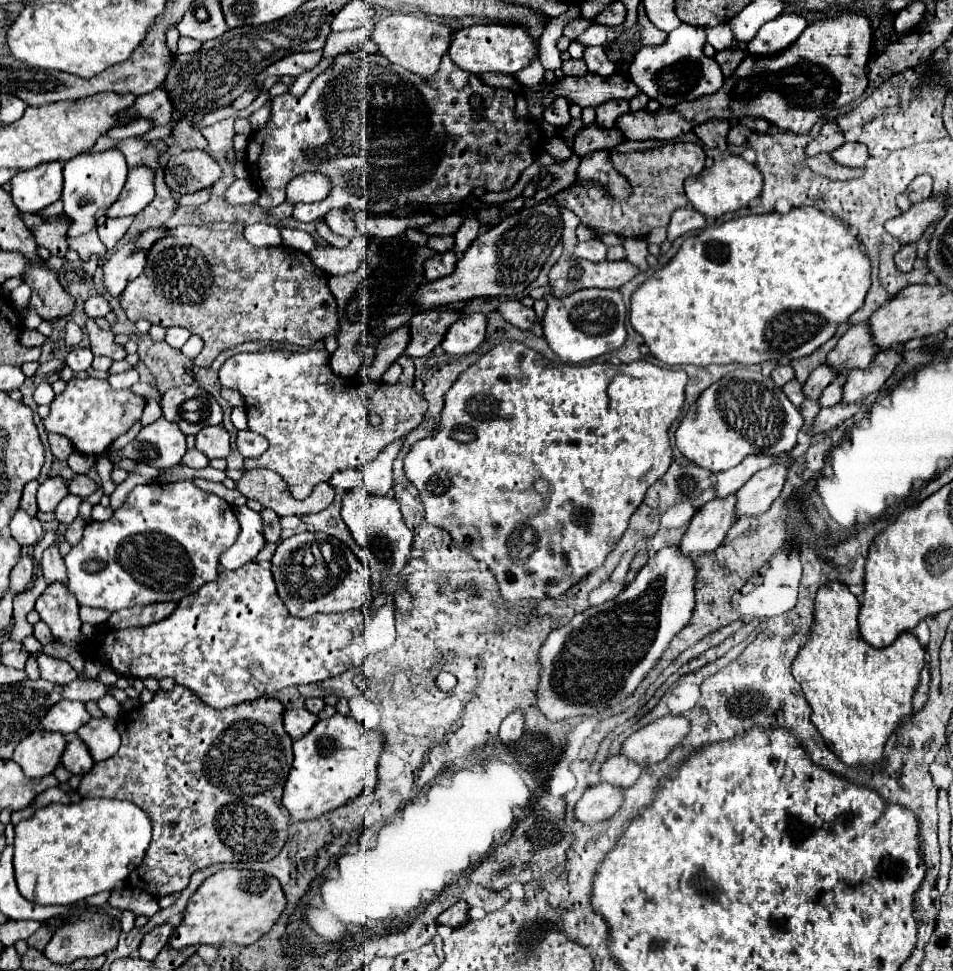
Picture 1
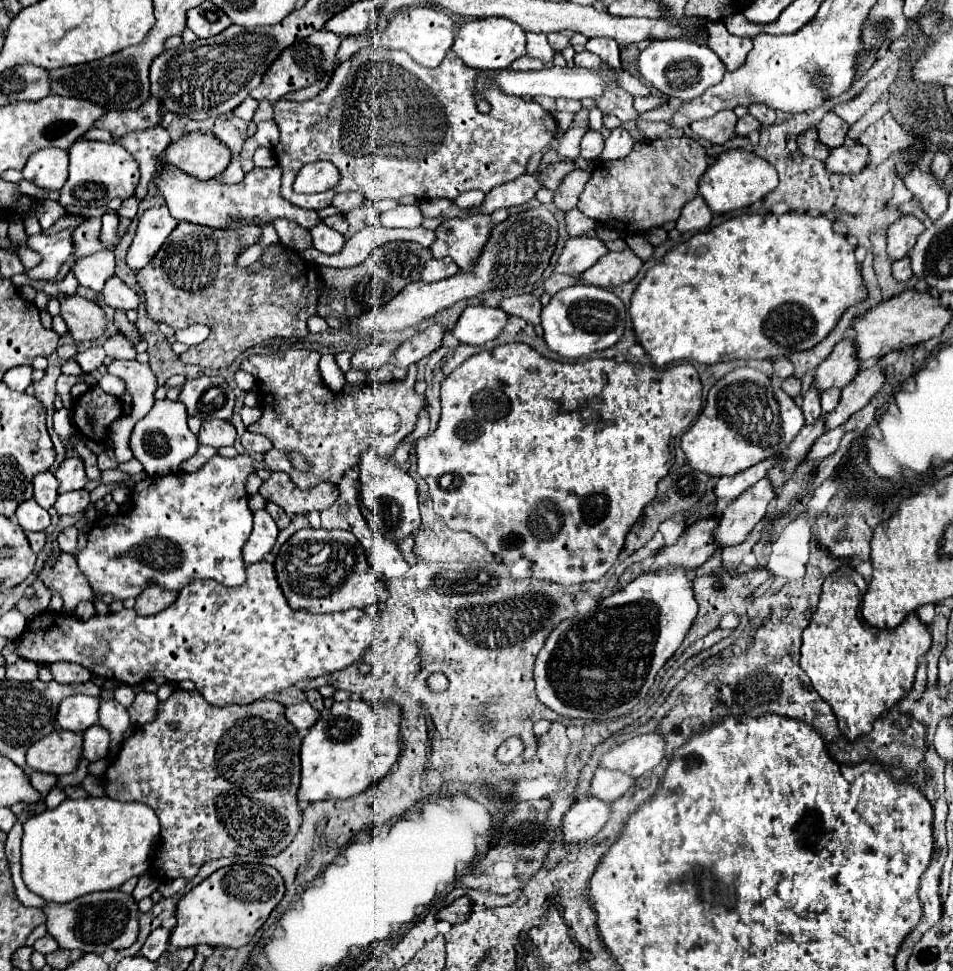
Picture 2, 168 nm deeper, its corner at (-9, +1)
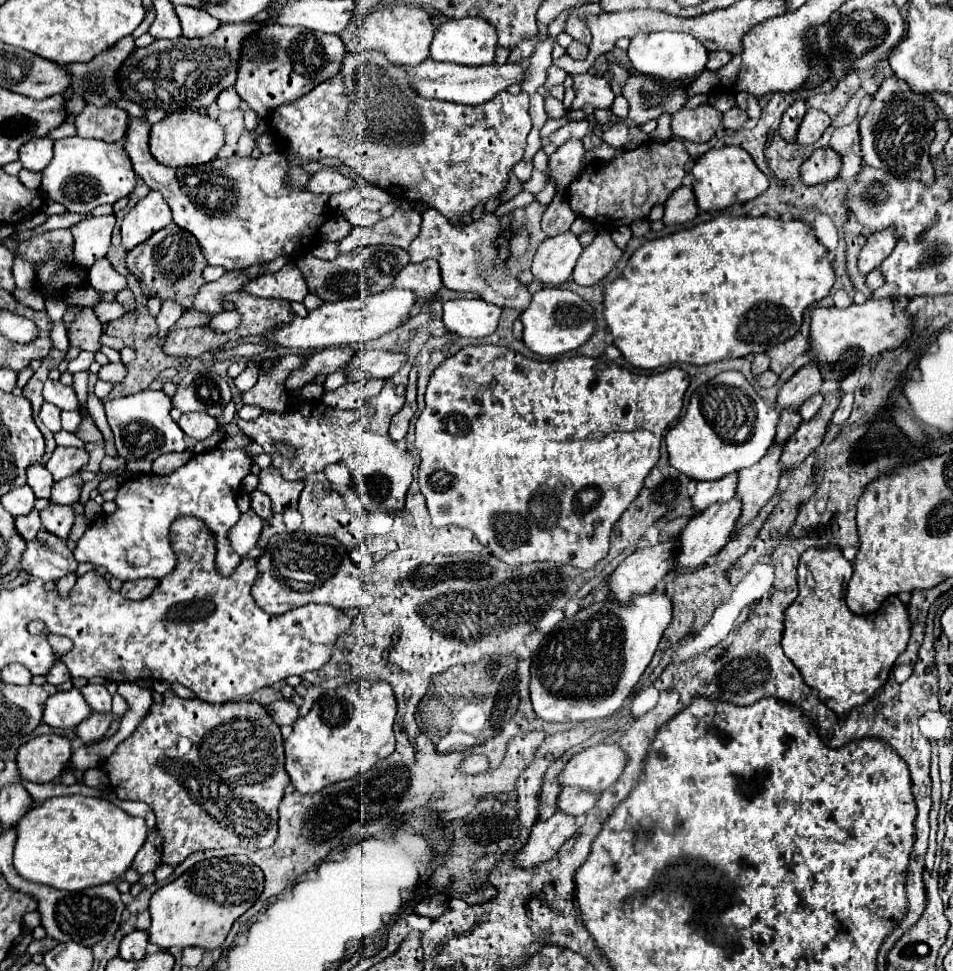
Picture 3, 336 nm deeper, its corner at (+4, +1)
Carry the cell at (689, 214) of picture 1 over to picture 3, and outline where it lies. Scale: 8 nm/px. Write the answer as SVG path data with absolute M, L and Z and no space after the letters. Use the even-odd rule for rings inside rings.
M680 186L680 190L676 190L672 194L672 198L664 204L664 218L662 222L666 226L680 226L686 222L692 222L696 218L696 200L694 200L694 192L688 186Z

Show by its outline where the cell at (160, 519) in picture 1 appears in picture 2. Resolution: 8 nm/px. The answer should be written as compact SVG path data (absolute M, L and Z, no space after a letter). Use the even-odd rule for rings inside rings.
M215 454L195 472L173 472L165 476L147 476L133 486L133 510L129 514L103 516L89 530L87 546L77 552L77 564L87 576L91 588L99 594L111 594L115 600L139 596L151 582L167 590L181 590L191 580L213 578L225 586L241 586L247 578L241 548L253 528L253 512L247 506L245 478L255 472L249 454L223 458Z

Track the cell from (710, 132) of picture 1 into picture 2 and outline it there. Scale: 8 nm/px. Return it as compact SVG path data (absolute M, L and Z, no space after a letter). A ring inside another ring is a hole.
M721 110L713 118L693 122L691 130L699 138L705 138L713 144L723 144L723 142L733 138L735 122L737 122L737 116L733 110Z

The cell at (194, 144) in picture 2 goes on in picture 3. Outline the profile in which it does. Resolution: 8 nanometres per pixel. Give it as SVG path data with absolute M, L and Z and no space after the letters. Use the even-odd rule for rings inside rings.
M190 110L172 112L166 116L166 120L154 124L150 130L150 152L164 166L182 168L182 166L198 166L212 162L222 146L224 146L222 126L200 112L190 112Z

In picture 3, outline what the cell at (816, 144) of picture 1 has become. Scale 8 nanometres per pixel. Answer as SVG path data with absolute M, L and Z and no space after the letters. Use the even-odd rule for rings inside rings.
M808 108L800 128L798 128L798 144L814 144L822 138L824 130L830 126L830 118L828 114L816 110L816 108Z

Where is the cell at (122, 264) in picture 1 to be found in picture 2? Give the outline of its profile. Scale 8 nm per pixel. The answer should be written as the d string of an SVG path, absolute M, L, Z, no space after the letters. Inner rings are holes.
M167 206L145 210L139 218L135 238L127 252L127 266L133 272L139 272L141 266L147 266L177 224L179 222L169 214Z

